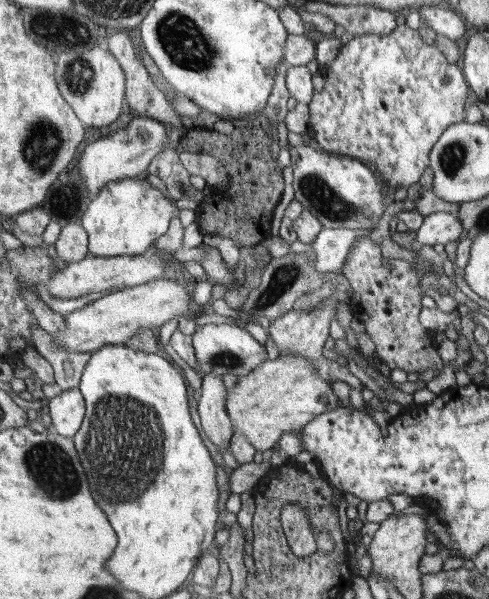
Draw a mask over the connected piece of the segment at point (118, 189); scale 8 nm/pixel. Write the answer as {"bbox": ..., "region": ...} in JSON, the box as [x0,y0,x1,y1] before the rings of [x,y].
{"bbox":[80,177,180,257],"region":[[[137,177],[108,183],[100,193],[91,200],[86,213],[80,218],[80,224],[88,231],[89,255],[96,257],[118,257],[118,255],[145,255],[148,245],[168,231],[170,220],[180,214],[176,198],[172,201],[158,189],[148,184],[147,179]]]}

